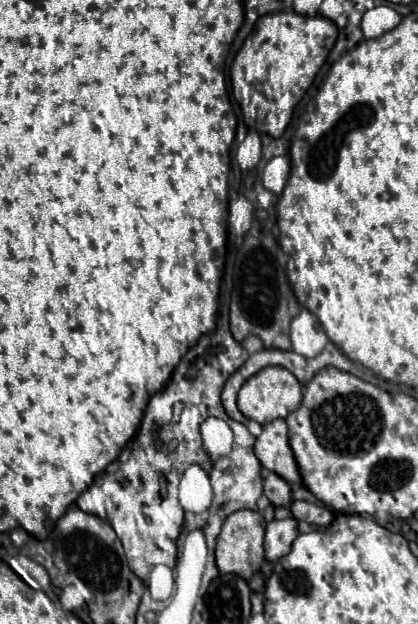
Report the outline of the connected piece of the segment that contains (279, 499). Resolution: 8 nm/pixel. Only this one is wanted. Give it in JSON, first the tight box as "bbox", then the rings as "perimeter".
{"bbox":[265,472,291,506],"perimeter":[[[269,472],[265,478],[265,496],[273,506],[289,506],[291,504],[291,486],[279,474]]]}

